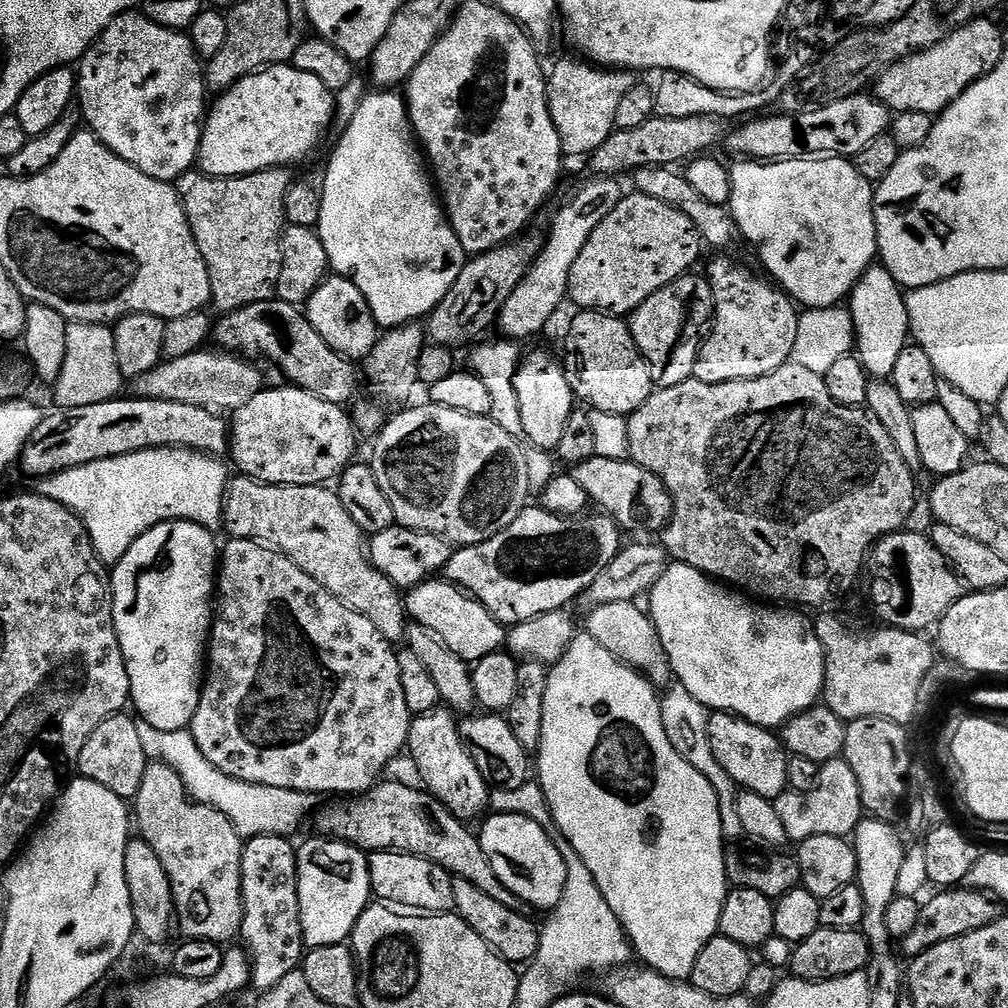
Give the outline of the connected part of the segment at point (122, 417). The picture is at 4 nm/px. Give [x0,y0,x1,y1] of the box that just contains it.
[18,395,230,478]

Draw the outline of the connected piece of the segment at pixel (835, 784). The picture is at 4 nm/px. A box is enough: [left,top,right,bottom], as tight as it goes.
[774,758,865,842]

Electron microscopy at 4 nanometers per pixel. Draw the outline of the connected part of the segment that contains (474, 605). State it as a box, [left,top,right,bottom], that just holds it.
[406,578,505,662]

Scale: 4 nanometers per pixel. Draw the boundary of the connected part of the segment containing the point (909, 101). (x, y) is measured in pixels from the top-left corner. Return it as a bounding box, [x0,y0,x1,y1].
[874,18,1006,117]

